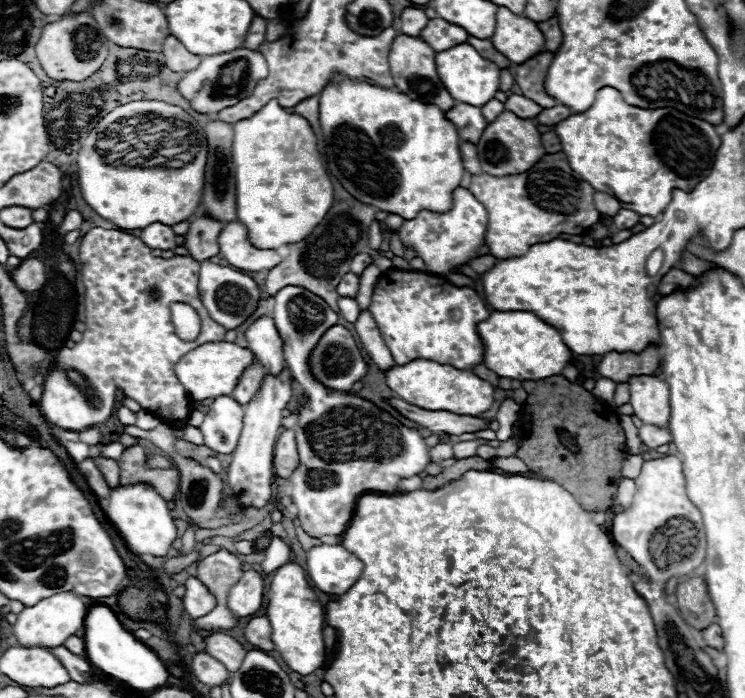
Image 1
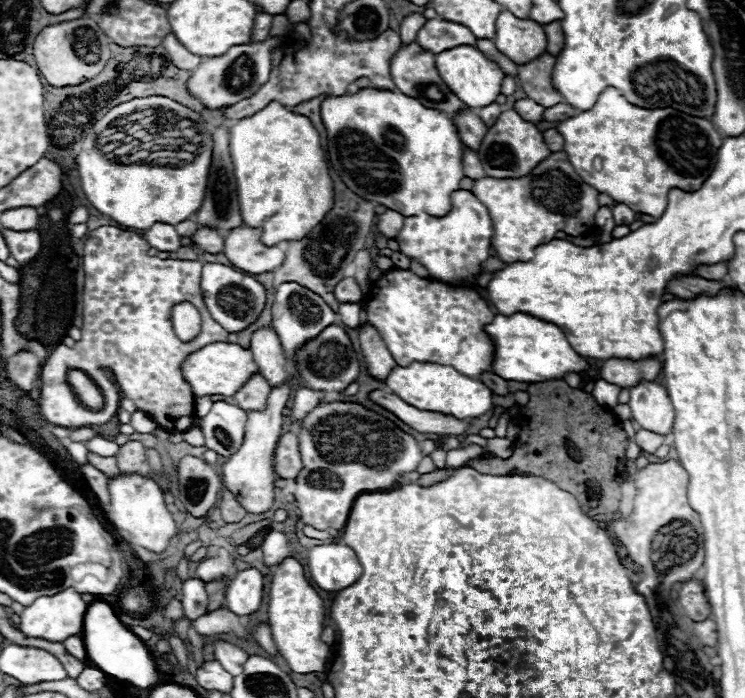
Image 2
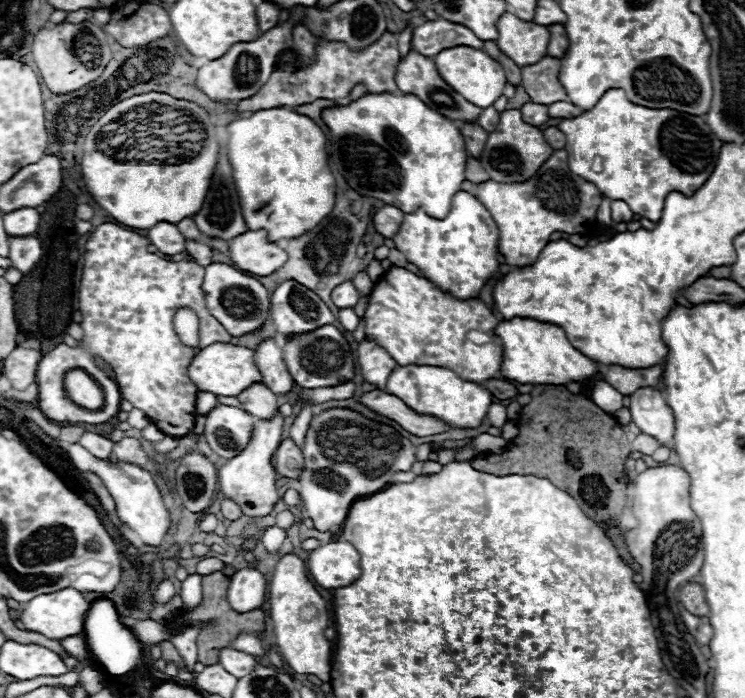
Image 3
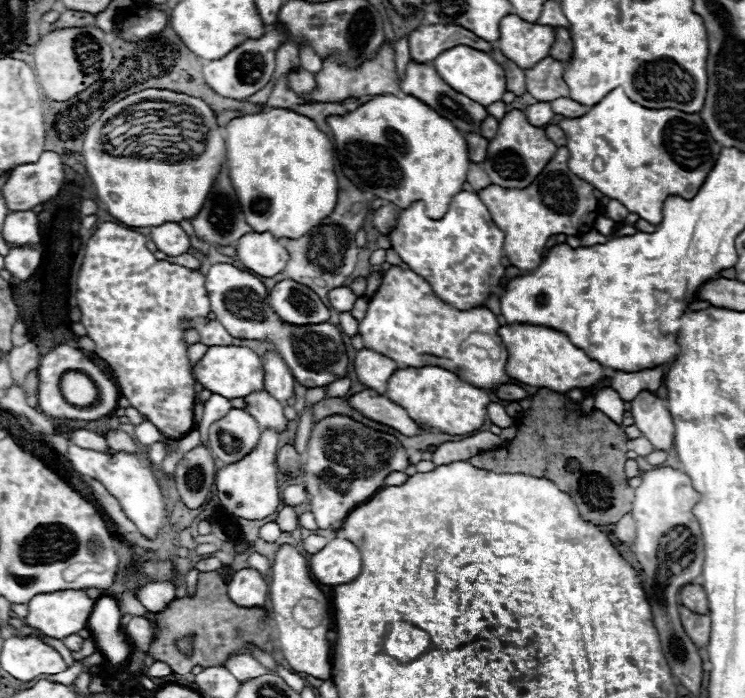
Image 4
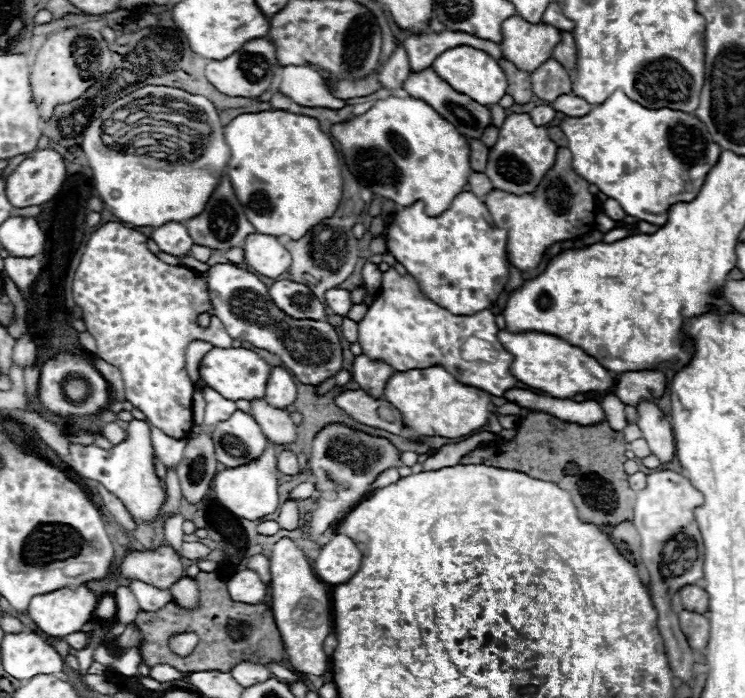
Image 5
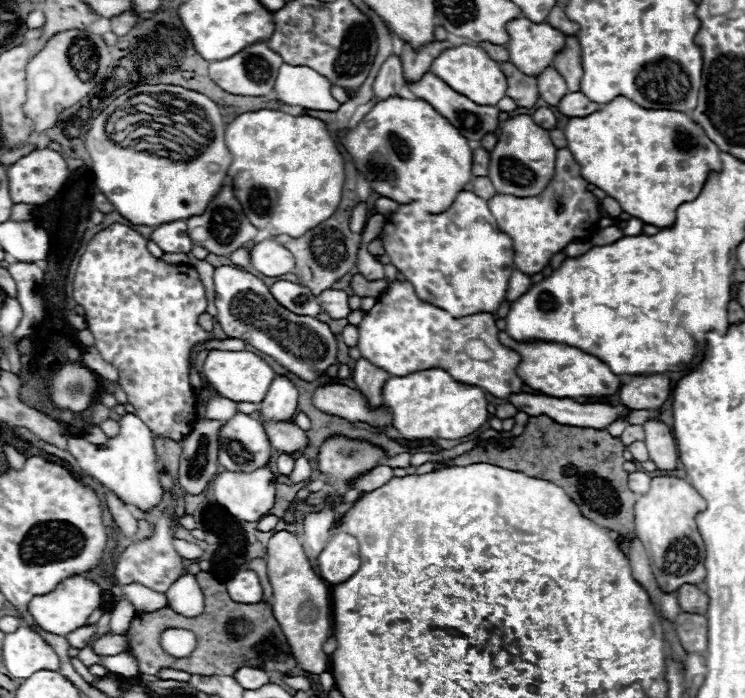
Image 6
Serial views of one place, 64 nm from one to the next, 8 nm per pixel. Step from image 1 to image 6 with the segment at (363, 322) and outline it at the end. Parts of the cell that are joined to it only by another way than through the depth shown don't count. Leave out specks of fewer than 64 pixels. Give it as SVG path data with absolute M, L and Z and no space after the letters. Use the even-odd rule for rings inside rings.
M358 358L352 368L352 378L356 382L356 388L368 398L370 406L378 408L382 404L382 386L390 378L390 374L368 362L366 358Z

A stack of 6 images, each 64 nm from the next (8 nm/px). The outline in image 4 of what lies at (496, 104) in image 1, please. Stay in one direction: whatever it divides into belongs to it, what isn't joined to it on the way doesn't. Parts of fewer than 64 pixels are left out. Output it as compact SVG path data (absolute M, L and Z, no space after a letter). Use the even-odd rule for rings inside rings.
M488 114L488 116L484 118L484 122L480 124L480 134L482 134L484 138L488 138L488 140L490 140L490 138L494 138L494 134L496 134L496 132L498 132L498 120L496 120L494 116L490 116L490 114Z

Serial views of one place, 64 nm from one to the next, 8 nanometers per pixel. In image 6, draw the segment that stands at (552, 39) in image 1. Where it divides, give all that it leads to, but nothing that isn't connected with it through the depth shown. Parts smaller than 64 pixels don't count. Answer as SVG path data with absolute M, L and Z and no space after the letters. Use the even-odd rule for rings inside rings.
M566 36L566 44L556 54L554 66L566 78L568 92L578 92L582 78L582 62L580 62L580 44L576 36Z

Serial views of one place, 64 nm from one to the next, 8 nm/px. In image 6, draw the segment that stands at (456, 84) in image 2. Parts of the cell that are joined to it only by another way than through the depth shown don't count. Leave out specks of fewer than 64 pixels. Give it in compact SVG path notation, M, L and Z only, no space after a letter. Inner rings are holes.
M462 44L456 48L446 48L430 66L430 72L444 80L458 94L468 96L480 106L496 106L500 98L506 96L506 76L500 70L500 64L494 62L482 48L472 44Z

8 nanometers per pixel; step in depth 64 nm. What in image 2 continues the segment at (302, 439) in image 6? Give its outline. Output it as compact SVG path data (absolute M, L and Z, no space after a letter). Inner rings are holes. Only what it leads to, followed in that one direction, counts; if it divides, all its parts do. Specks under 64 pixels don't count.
M256 372L248 378L248 382L232 396L232 400L242 406L244 410L262 410L266 406L266 396L270 392L270 386L266 378Z

